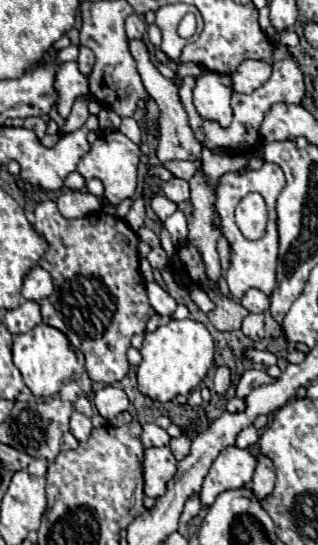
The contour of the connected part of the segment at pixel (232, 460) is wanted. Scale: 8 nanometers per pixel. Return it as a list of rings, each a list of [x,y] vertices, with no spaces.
[[[237,446],[225,448],[217,460],[213,462],[203,488],[201,488],[201,503],[209,508],[217,494],[233,488],[243,488],[251,482],[257,466],[257,458],[249,450],[241,450]]]

